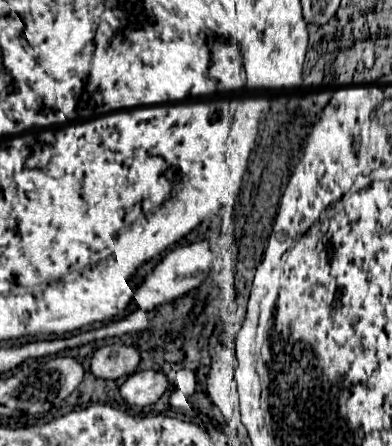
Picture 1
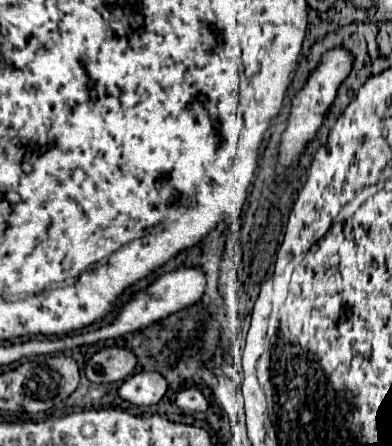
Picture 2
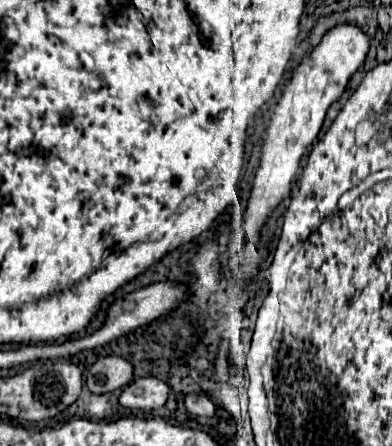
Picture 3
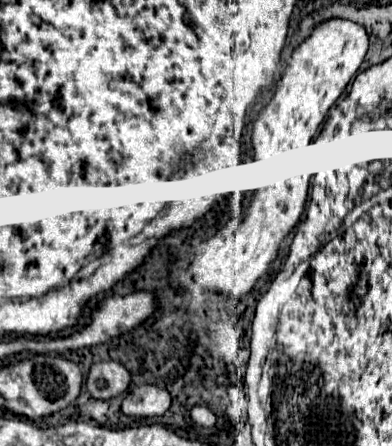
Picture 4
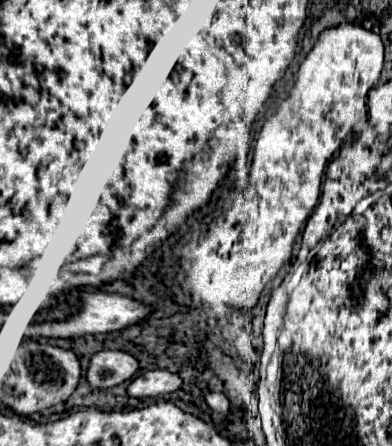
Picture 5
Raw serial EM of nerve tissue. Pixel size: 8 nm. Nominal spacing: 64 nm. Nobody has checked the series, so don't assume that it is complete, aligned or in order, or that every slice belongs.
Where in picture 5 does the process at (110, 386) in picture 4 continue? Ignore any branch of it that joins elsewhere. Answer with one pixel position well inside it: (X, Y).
(109, 368)

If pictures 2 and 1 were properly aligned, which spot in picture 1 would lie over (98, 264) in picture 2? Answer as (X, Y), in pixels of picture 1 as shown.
(99, 257)

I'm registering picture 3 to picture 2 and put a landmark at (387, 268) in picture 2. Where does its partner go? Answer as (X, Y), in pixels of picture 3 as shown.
(389, 255)

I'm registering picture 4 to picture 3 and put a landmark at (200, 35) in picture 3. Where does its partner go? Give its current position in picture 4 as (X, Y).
(199, 29)

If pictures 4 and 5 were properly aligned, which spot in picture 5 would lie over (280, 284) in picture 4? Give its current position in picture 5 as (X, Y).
(288, 276)

